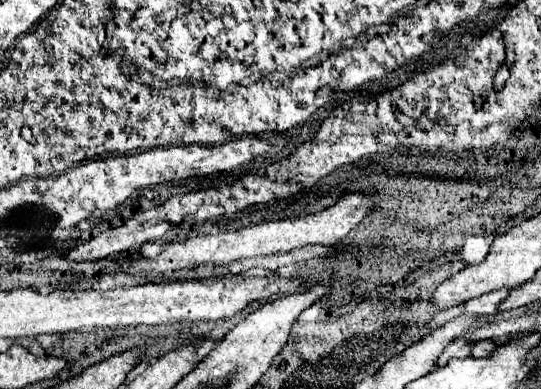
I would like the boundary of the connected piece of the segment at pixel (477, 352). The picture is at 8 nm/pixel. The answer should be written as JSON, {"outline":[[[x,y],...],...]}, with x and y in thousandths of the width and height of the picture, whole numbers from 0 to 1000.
{"outline":[[[885,874],[874,884],[871,895],[871,915],[874,920],[889,920],[889,915],[904,915],[904,905],[911,905],[915,879],[911,874]]]}

